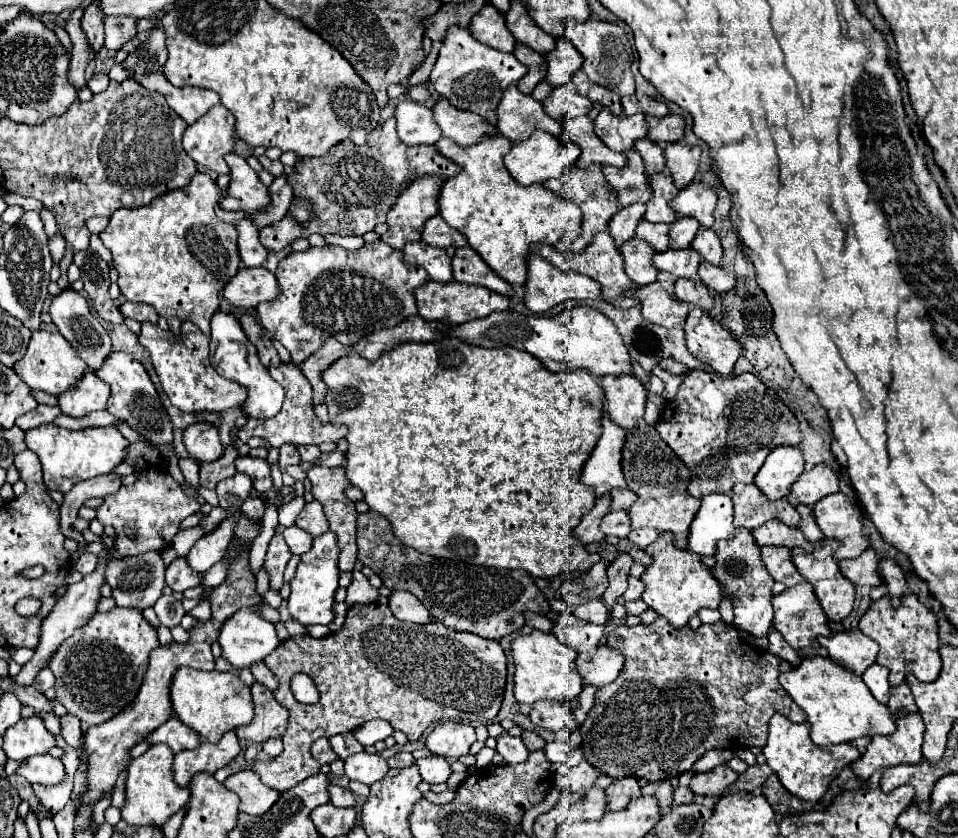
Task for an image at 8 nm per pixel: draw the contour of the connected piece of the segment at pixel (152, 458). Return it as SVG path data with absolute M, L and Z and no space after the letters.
M133 443L129 445L125 459L135 465L135 473L139 475L139 479L133 485L123 485L119 493L107 495L97 507L97 519L103 525L111 525L115 529L117 551L123 557L143 555L147 551L163 551L171 545L175 533L179 531L179 523L185 517L197 513L201 505L195 497L187 497L177 481L173 481L167 471L167 463L159 455L157 447Z

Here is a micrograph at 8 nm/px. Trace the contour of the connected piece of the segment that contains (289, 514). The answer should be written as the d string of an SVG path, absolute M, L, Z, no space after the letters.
M293 497L289 503L281 505L279 507L279 523L281 525L295 525L297 513L301 513L303 505L305 505L305 499L303 497Z

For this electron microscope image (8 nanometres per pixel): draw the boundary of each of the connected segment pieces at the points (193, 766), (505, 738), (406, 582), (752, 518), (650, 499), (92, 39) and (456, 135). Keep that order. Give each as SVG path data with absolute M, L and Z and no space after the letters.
M235 731L225 733L219 743L201 743L193 751L181 751L175 755L175 783L189 787L197 773L213 775L217 769L229 765L241 751Z
M503 733L497 739L497 753L505 759L505 763L523 763L529 757L529 751L521 737L511 737L509 733Z
M375 511L359 515L357 545L359 561L371 567L391 591L403 589L413 593L429 609L433 619L445 621L451 629L475 631L479 637L499 641L525 625L523 611L533 611L539 615L547 615L551 611L547 597L537 589L529 573L477 567L463 561L437 559L419 553L403 545L395 537L391 523Z
M739 483L733 487L733 503L735 503L735 527L755 529L769 519L779 519L789 527L799 527L799 513L789 505L787 499L771 501L767 499L757 485Z
M643 425L639 429L629 431L623 447L623 473L629 483L629 489L637 493L635 509L629 509L631 527L653 527L657 531L669 531L675 537L675 545L687 549L689 525L695 519L701 501L687 493L687 485L691 483L691 471L669 449L669 445L661 441L655 427Z
M93 1L85 9L85 15L83 15L83 21L81 21L81 27L83 27L83 31L85 31L85 35L87 35L89 43L91 43L91 47L95 51L99 51L103 47L103 31L105 31L103 29L103 17L105 15L101 13L97 1Z
M441 99L433 107L433 113L435 113L435 121L441 127L443 135L453 139L461 147L475 145L485 135L497 135L499 133L495 125L491 125L489 121L485 121L477 113L457 109L457 107L449 105L447 99Z

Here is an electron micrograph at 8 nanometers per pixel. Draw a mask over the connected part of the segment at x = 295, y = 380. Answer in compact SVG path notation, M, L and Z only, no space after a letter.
M293 361L289 363L281 363L279 367L271 367L269 369L271 377L275 381L279 381L285 387L285 403L281 413L277 413L271 419L251 419L247 417L247 423L239 429L237 437L241 441L249 441L251 437L263 437L271 443L267 461L273 465L279 459L279 445L283 443L293 443L293 445L321 445L327 441L339 441L341 437L347 435L347 427L345 425L337 425L337 423L321 423L315 413L313 413L313 387L307 381L307 377L303 377L299 365L295 365Z

